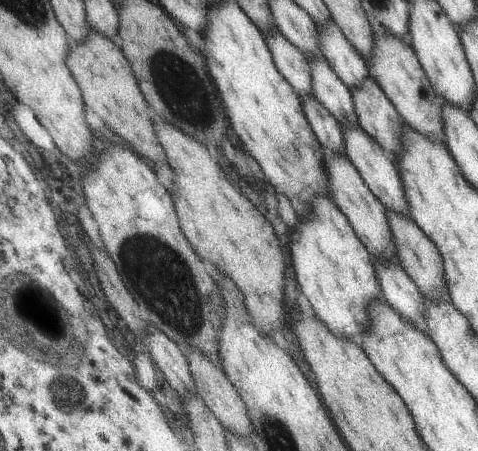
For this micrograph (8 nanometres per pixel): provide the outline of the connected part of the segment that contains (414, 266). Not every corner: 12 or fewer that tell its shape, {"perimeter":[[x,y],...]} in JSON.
{"perimeter":[[386,209],[395,260],[422,296],[448,296],[443,258],[414,221]]}

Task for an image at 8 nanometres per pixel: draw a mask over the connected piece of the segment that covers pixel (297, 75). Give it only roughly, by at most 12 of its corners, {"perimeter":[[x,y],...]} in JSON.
{"perimeter":[[276,28],[265,34],[276,68],[300,98],[312,95],[309,60]]}

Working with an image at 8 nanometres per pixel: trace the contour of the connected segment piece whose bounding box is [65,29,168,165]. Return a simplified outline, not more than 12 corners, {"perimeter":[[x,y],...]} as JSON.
{"perimeter":[[94,29],[66,66],[142,158],[168,165],[119,42]]}

